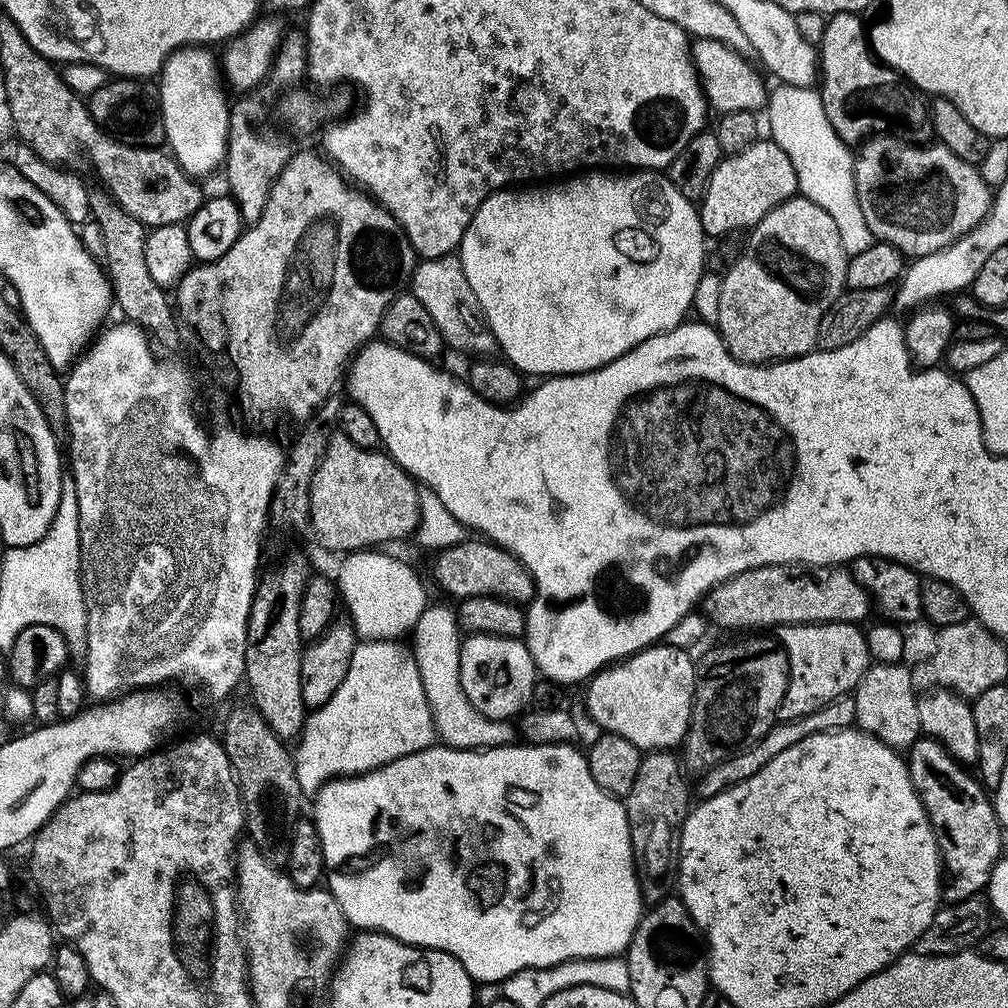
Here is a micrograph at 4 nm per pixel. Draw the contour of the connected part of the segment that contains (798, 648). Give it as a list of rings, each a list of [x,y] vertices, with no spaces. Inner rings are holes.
[[[839,622],[785,624],[779,629],[778,643],[788,655],[788,685],[780,703],[780,709],[776,712],[777,721],[811,717],[811,712],[834,703],[839,696],[844,696],[847,692],[849,695],[858,686],[862,674],[870,667],[868,638],[863,631],[859,632],[858,629],[856,624],[839,624]]]

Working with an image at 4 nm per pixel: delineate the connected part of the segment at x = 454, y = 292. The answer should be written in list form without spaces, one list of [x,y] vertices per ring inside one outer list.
[[[449,254],[433,260],[421,259],[412,275],[410,291],[414,298],[418,298],[418,302],[422,302],[422,306],[426,306],[426,314],[434,318],[434,326],[438,326],[438,334],[442,334],[449,349],[473,352],[471,355],[476,358],[488,358],[497,351],[494,334],[488,331],[485,321],[476,313],[476,295],[474,290],[470,290],[470,282],[466,282],[459,255]]]

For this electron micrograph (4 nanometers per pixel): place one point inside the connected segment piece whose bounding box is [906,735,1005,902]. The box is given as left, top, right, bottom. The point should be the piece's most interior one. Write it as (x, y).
(970, 836)

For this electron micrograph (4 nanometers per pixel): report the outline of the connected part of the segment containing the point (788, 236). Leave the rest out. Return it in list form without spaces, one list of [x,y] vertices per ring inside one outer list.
[[[797,194],[786,202],[774,206],[774,210],[767,212],[757,223],[756,227],[747,233],[748,247],[742,258],[734,262],[723,273],[722,276],[722,299],[718,305],[718,322],[715,327],[727,346],[728,352],[734,359],[742,361],[744,364],[771,364],[777,360],[793,360],[795,356],[804,356],[807,352],[813,351],[817,347],[818,326],[822,314],[830,310],[830,306],[846,290],[846,270],[848,269],[849,255],[842,248],[841,235],[838,234],[838,227],[834,224],[833,218],[822,210],[821,206],[810,201],[807,197]]]

